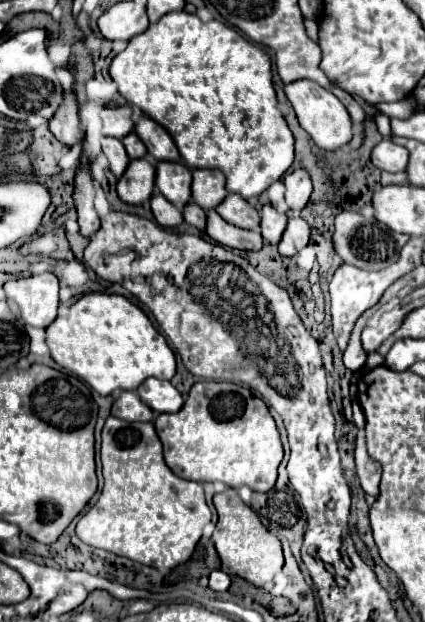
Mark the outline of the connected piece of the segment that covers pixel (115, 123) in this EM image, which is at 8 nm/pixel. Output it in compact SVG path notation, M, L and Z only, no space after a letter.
M118 105L118 107L104 107L100 111L102 119L102 135L110 135L116 139L122 139L134 129L132 121L132 109L130 105Z

